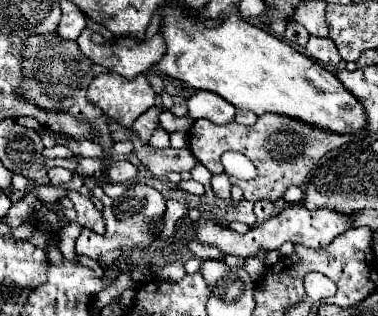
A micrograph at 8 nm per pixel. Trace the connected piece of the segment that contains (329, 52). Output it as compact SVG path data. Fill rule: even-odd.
M310 36L308 44L306 44L306 52L320 64L324 66L338 66L342 62L338 48L334 46L334 42L330 38L314 38Z

